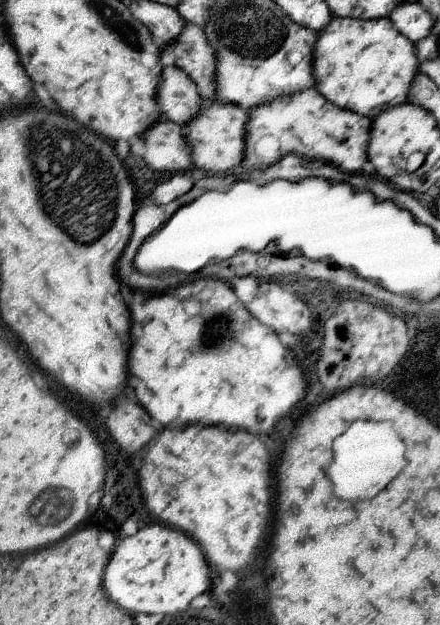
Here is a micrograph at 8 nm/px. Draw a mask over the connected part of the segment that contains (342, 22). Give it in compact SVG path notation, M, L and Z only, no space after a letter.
M334 18L325 32L319 35L316 51L316 73L319 92L330 103L340 109L349 109L374 121L389 108L407 102L415 77L420 73L420 59L415 52L415 43L396 29L390 18L357 20L356 18Z

